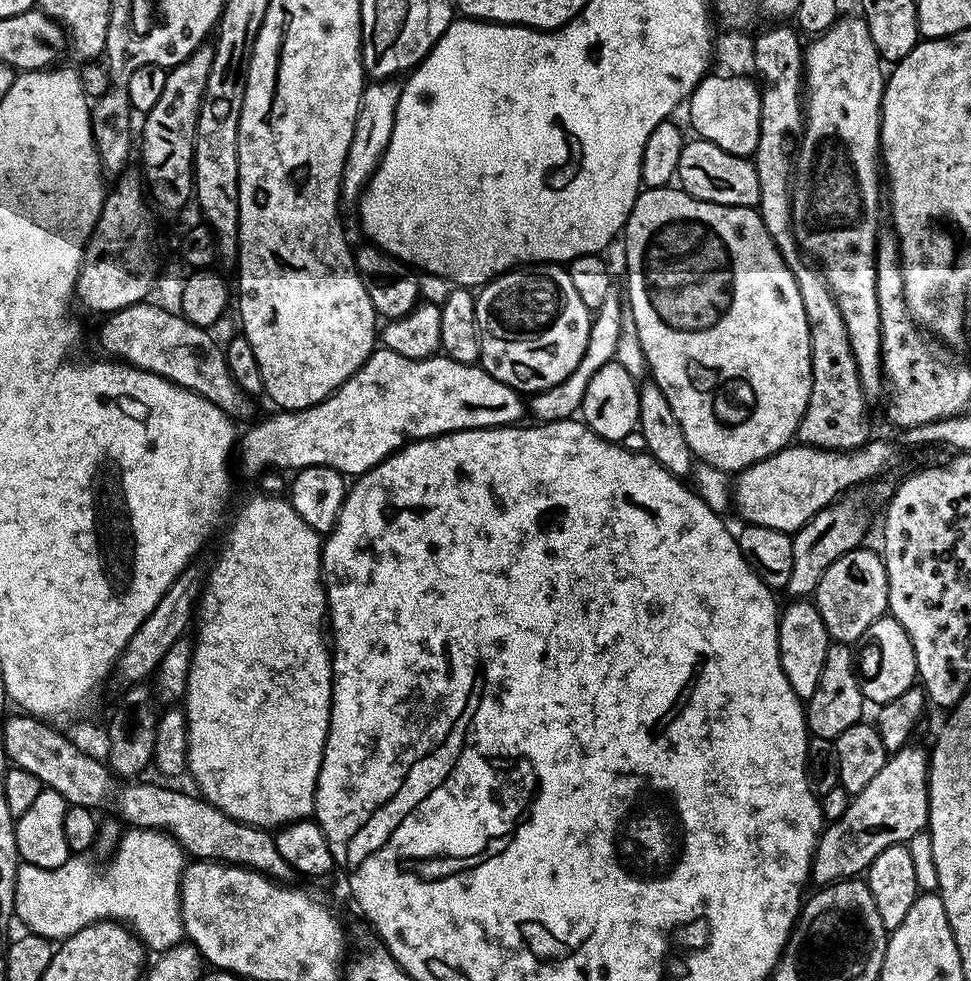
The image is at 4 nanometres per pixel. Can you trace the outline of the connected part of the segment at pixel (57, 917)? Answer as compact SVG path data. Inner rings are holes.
M129 827L111 853L112 864L99 872L83 855L73 855L57 868L21 863L16 869L14 913L33 936L59 942L99 920L123 922L153 953L165 952L185 939L180 913L180 879L186 853L167 832Z

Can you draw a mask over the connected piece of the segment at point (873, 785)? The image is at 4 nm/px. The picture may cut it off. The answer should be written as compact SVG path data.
M905 746L891 753L886 766L878 770L866 790L849 799L846 813L825 825L812 856L810 878L814 884L824 886L861 875L886 847L907 843L927 829L930 756L925 749L923 752L912 747Z

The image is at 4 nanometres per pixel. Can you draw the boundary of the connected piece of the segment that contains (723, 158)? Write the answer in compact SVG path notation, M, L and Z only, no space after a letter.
M699 138L689 139L685 143L682 158L678 158L676 180L685 192L706 202L739 208L756 208L760 202L755 163L747 155L727 152L722 150L722 146Z

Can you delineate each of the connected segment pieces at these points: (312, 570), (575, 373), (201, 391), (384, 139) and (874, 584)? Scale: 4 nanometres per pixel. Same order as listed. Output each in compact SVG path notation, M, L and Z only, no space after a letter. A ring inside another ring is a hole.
M256 494L253 500L248 500L240 508L240 513L236 516L236 521L232 524L232 529L228 532L228 541L224 544L224 549L220 552L220 557L216 560L216 565L210 568L206 576L204 591L200 593L198 601L198 622L196 632L194 628L195 644L192 650L192 665L190 666L190 674L188 675L188 685L184 691L182 699L182 707L186 714L186 722L188 723L188 767L187 771L192 772L192 776L196 779L196 784L200 787L199 795L213 804L218 810L222 810L243 824L253 824L259 828L267 828L269 830L279 829L285 824L292 824L296 820L307 820L315 813L316 810L316 783L318 782L318 770L322 766L322 754L326 746L326 734L330 726L330 714L332 713L332 657L330 655L329 645L326 643L326 589L322 579L322 536L321 533L314 531L310 526L306 526L306 522L302 522L302 518L298 514L298 510L294 510L294 506L287 500L278 496L265 496Z
M613 290L606 294L602 306L594 310L592 325L590 326L590 342L586 346L586 354L582 354L582 362L567 376L558 386L548 388L544 392L531 393L526 408L529 413L537 416L537 421L547 422L550 420L570 420L580 412L582 402L586 398L586 386L590 386L590 378L607 364L613 363L618 350L618 338L620 337L620 318L625 312L625 305L622 303L622 296L619 291Z
M141 302L105 315L100 328L100 348L105 357L129 364L132 368L158 374L186 390L214 402L218 410L244 420L252 412L253 397L234 382L226 366L224 349L207 328L200 328L178 313L167 313L159 303Z
M396 78L365 83L358 118L354 122L354 138L348 147L348 157L344 163L344 177L340 183L340 190L345 201L359 201L361 192L368 185L368 180L376 167L380 165L386 146L390 142L390 134L394 130L401 87L401 81Z
M861 546L830 562L830 566L816 583L814 603L822 614L822 622L826 622L829 637L837 644L855 645L873 622L888 612L888 575L883 555L879 551L871 552L868 546Z

